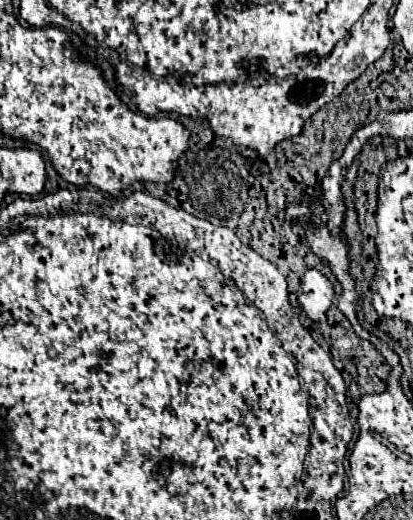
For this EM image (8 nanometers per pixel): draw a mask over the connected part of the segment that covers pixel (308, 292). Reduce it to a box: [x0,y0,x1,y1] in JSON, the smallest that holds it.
[299,269,333,321]

